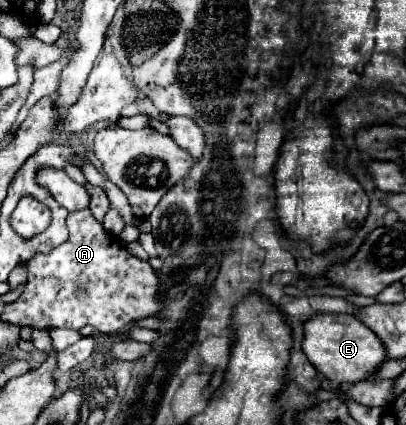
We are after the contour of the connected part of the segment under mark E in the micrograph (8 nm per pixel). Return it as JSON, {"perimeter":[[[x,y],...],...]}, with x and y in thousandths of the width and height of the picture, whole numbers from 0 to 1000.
{"perimeter":[[[783,736],[749,765],[754,793],[744,807],[749,831],[759,835],[764,854],[828,906],[837,901],[887,901],[921,887],[946,849],[956,849],[951,821],[926,784],[906,774],[892,755],[872,741],[837,741],[837,736]]]}

